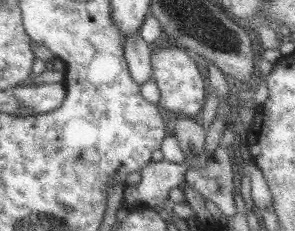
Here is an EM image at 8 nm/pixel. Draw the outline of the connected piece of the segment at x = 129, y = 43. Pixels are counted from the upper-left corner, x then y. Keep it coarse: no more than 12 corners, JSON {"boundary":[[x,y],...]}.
{"boundary":[[139,31],[125,36],[124,58],[135,84],[151,78],[152,47]]}

